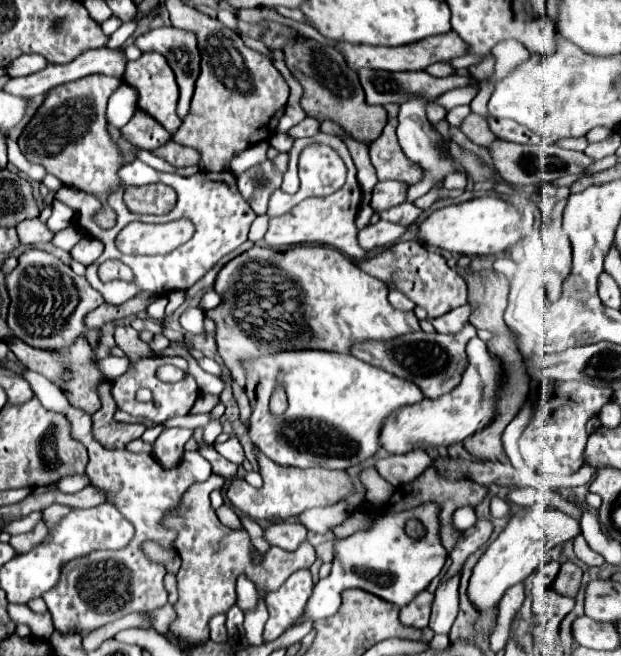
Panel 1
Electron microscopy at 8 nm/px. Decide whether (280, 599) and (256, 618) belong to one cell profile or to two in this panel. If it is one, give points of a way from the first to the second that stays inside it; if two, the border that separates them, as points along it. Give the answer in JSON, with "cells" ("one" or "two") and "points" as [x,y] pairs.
{"cells":"two","points":[[264,643],[264,627],[269,617],[269,613],[265,604],[265,596],[268,593]]}

